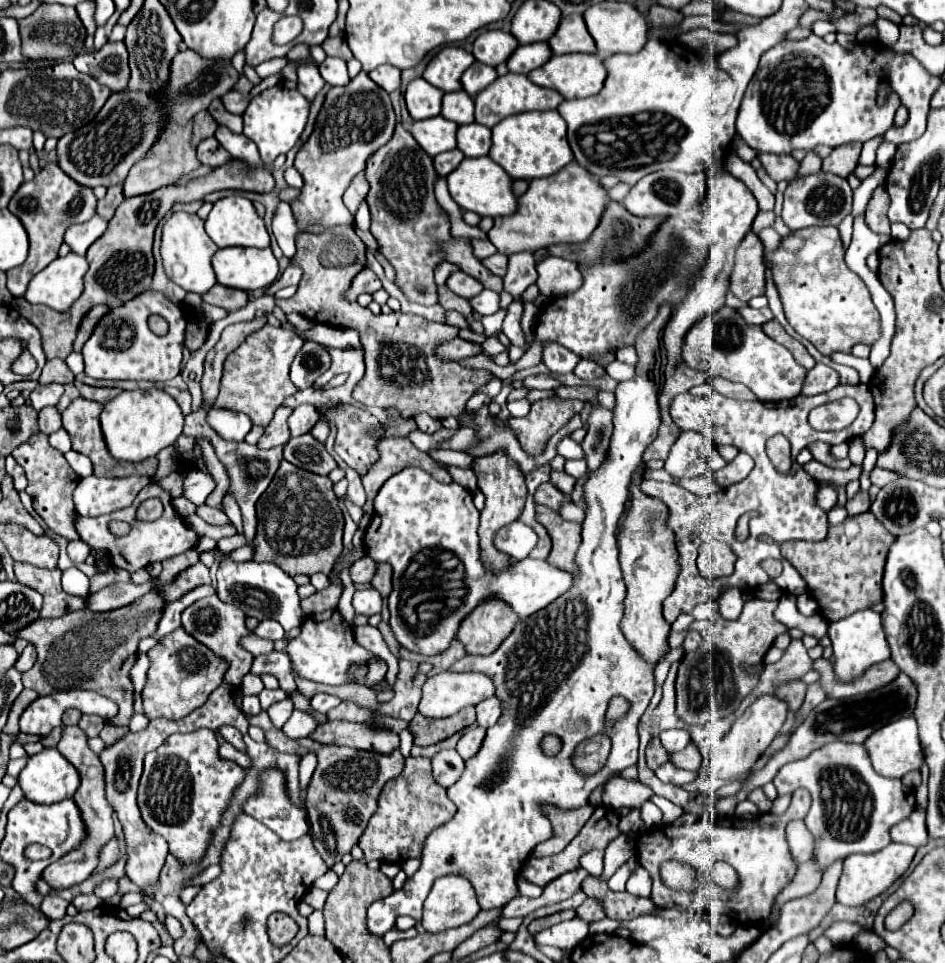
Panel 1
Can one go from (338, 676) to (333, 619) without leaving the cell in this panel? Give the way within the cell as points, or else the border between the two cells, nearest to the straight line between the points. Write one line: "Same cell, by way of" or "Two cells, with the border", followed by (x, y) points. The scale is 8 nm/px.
Same cell, by way of (332, 678)

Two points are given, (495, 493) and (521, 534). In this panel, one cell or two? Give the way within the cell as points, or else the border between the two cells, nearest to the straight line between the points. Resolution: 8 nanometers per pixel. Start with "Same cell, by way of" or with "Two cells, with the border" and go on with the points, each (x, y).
Two cells, with the border (514, 562), (496, 548), (494, 538), (498, 530), (512, 522), (519, 521)

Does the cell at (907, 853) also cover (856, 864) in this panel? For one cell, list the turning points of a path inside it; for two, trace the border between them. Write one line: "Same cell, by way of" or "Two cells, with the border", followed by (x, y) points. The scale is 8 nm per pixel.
Same cell, by way of (882, 866)

